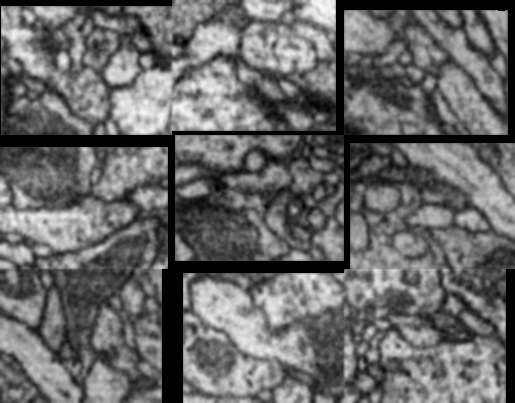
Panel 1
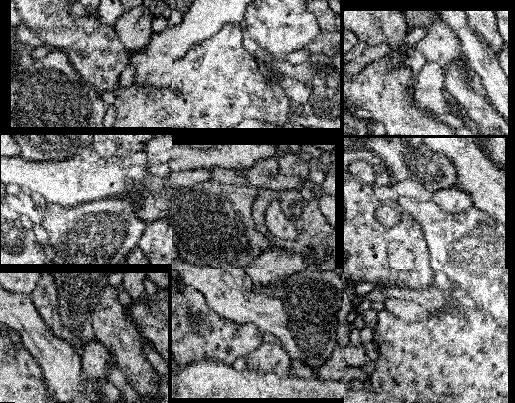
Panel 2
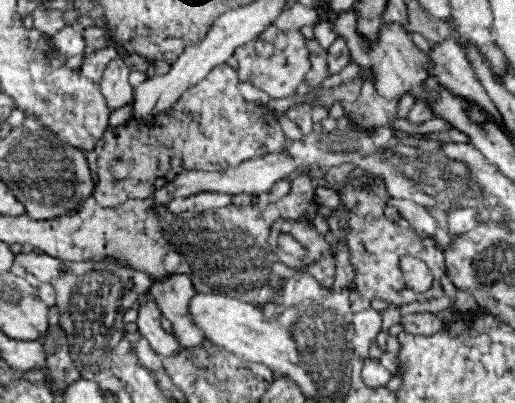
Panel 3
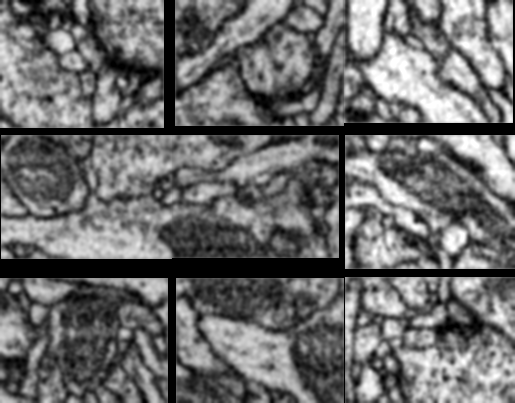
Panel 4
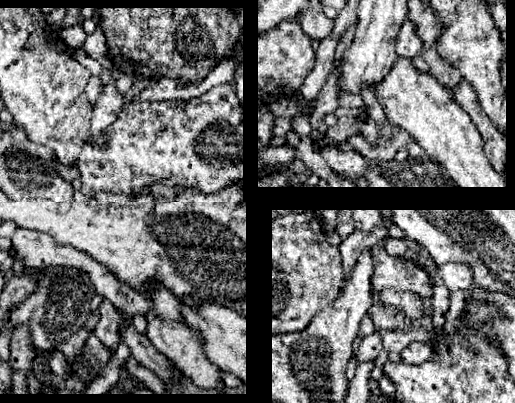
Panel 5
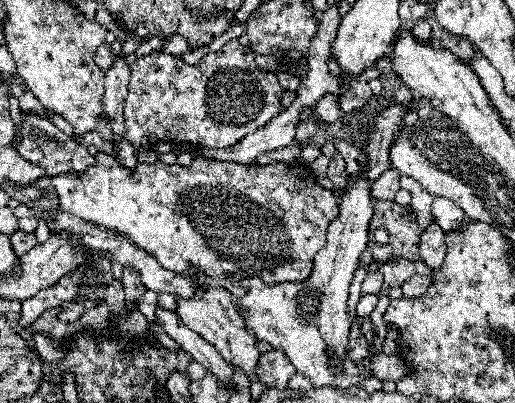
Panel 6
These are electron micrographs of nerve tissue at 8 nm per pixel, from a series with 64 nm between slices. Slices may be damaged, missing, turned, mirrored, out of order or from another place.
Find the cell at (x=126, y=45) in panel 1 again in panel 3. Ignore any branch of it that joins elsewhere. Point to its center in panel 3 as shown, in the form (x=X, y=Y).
(x=114, y=85)

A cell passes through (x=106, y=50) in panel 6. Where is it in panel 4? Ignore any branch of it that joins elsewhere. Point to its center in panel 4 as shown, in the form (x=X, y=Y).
(x=88, y=78)

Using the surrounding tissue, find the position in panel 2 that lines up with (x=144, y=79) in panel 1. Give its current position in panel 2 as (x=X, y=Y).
(x=156, y=36)

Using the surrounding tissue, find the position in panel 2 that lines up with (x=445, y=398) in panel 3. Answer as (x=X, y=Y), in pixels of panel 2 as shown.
(x=421, y=380)

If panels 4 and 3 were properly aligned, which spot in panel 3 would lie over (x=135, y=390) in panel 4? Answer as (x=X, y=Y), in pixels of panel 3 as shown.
(x=142, y=373)

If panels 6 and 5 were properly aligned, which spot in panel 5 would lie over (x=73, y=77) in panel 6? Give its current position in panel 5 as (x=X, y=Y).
(x=59, y=116)

